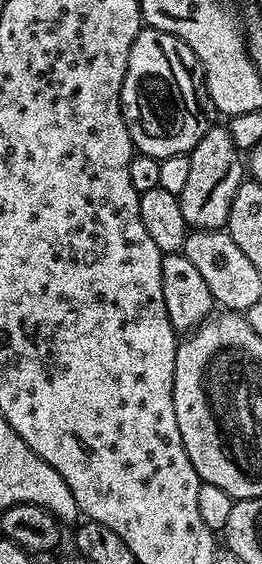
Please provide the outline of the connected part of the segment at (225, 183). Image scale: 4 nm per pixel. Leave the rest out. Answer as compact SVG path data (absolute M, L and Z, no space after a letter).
M214 125L188 154L187 183L178 195L180 211L187 226L193 230L221 230L227 221L231 201L246 173L243 158L242 161L240 159L241 152L229 130L225 126Z

